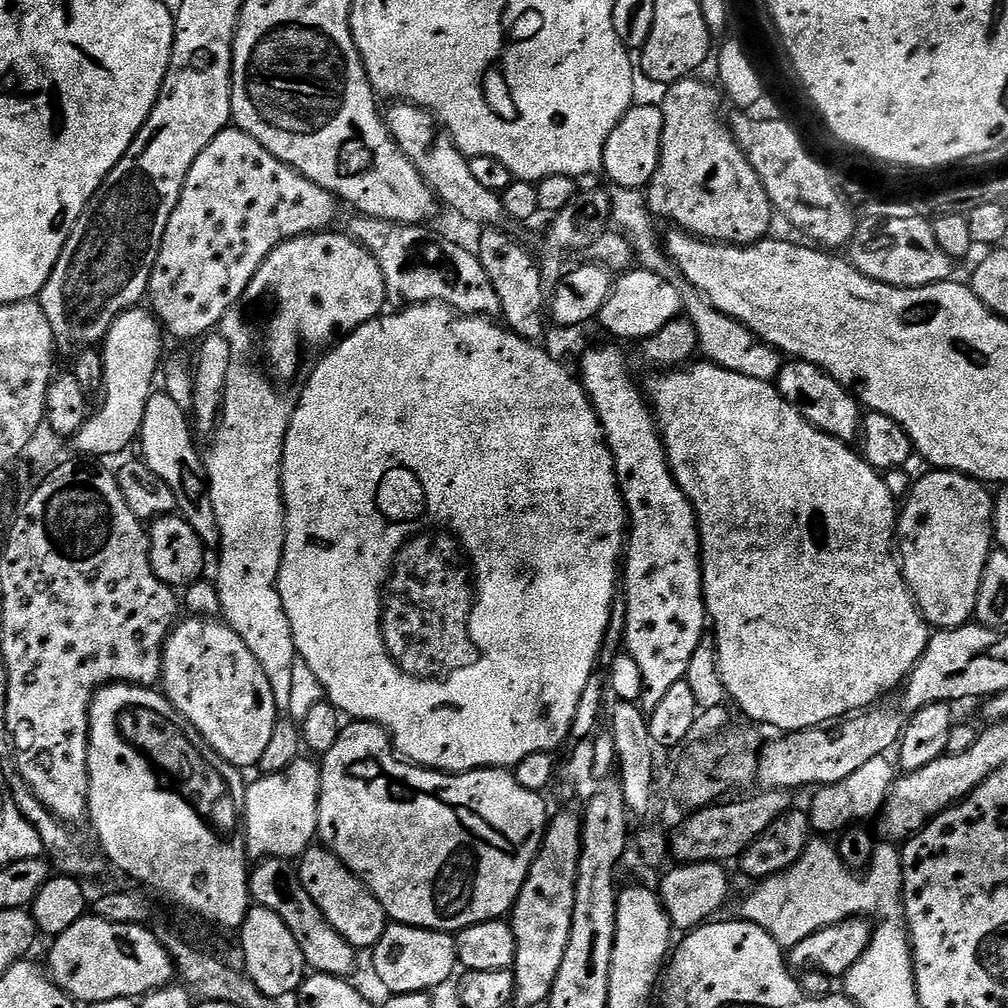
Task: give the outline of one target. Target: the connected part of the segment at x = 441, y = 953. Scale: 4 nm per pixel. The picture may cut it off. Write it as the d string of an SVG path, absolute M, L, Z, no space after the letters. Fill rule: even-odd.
M389 923L386 931L376 947L371 949L372 968L376 971L376 976L389 989L392 994L401 992L428 992L436 988L439 984L444 984L452 976L452 971L457 971L458 961L456 958L456 938L455 935L447 932L432 932L428 928L412 928L408 924Z

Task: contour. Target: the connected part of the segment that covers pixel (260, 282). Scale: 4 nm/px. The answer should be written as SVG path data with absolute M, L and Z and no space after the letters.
M325 230L285 240L262 262L246 293L247 303L257 304L264 308L266 315L272 316L268 337L264 340L264 356L272 367L271 379L281 382L295 378L296 367L300 364L300 340L312 348L327 349L341 334L355 332L366 322L377 319L385 311L387 298L386 282L378 262L351 236L339 236L336 230Z

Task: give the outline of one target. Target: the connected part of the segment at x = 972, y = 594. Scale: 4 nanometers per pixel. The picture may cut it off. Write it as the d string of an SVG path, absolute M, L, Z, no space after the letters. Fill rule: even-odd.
M928 470L921 480L913 483L912 491L908 493L898 512L898 556L902 561L904 581L912 592L912 599L920 610L921 616L933 629L947 630L949 628L962 628L973 619L976 611L976 599L978 598L978 586L984 577L984 567L988 561L988 555L994 550L992 539L992 501L993 493L979 480L973 480L971 476L965 476L963 472L949 472L947 470Z

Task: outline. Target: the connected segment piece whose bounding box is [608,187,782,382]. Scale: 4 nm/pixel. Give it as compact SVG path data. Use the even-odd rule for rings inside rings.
M613 187L608 195L611 223L632 243L635 263L639 267L650 270L650 274L658 274L658 278L666 278L680 289L680 296L684 300L684 312L687 319L691 320L692 325L696 327L699 355L709 364L717 364L726 370L734 370L734 374L744 374L746 378L769 382L775 381L782 367L781 353L758 339L747 326L739 324L734 317L719 312L695 288L685 286L684 277L668 257L665 245L662 243L662 236L656 233L657 221L648 209L647 195L641 189L617 187ZM624 208L632 208L632 212L624 212Z

